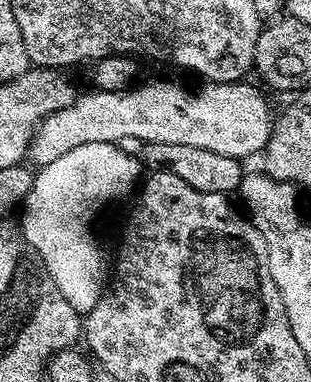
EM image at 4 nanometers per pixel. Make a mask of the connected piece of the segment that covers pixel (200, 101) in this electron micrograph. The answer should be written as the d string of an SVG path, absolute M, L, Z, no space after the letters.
M159 79L130 89L95 89L92 95L80 94L65 109L45 116L31 136L26 158L41 168L69 153L69 149L77 149L77 145L119 145L124 137L135 137L143 144L166 141L168 145L193 145L247 161L250 155L258 156L263 151L273 126L272 120L267 120L266 97L249 84L204 82L200 91L190 91L179 83Z

